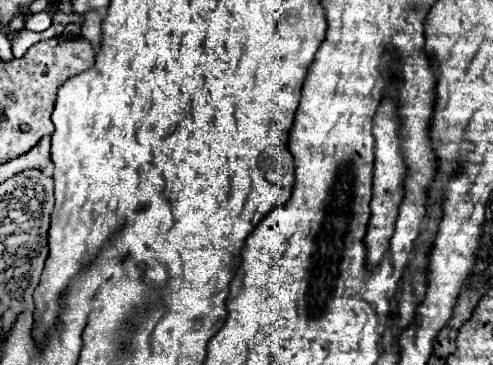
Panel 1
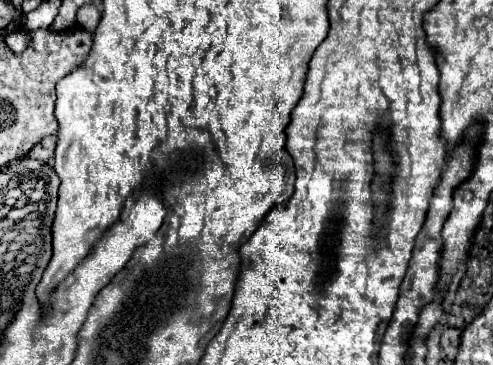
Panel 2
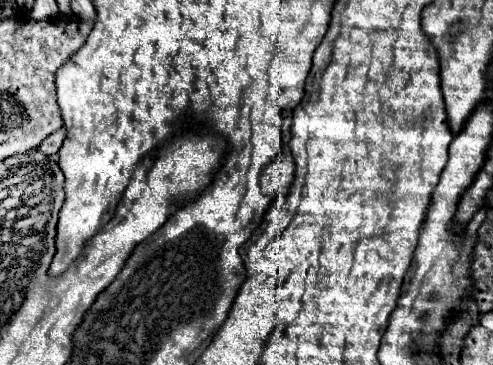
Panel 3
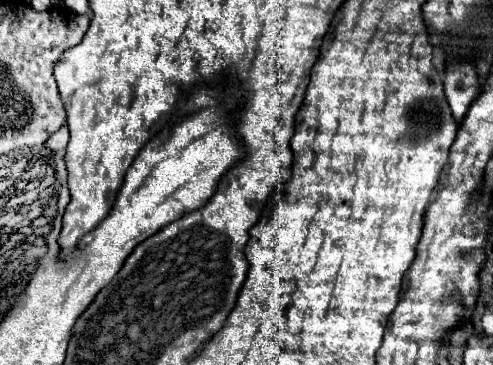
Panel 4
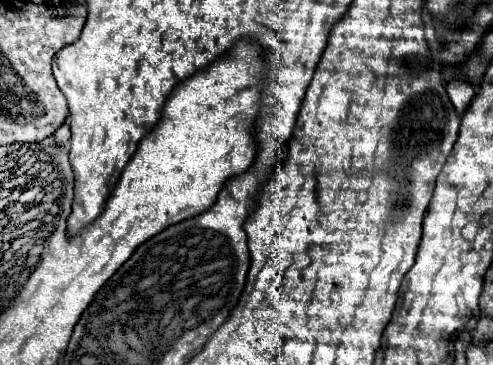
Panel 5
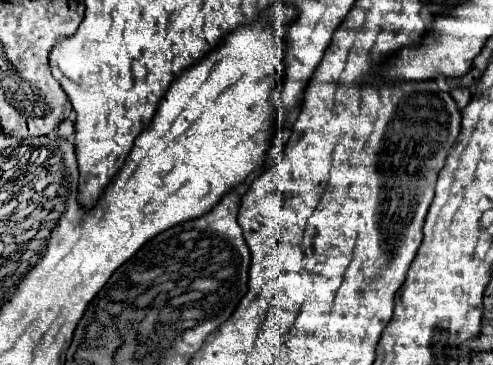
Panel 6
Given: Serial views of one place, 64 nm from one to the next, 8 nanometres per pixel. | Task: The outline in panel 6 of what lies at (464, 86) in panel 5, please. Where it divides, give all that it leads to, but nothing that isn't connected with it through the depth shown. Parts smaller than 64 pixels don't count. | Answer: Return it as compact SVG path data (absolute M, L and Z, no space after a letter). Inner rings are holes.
M454 88L452 92L450 92L450 96L454 98L454 102L458 104L458 108L462 110L462 108L466 108L466 104L470 102L470 98L472 98L472 94L470 94L470 90L468 88Z

